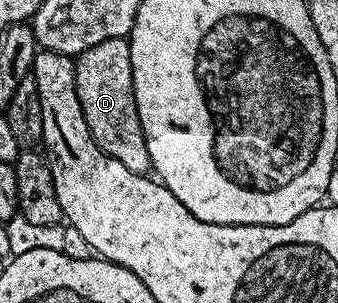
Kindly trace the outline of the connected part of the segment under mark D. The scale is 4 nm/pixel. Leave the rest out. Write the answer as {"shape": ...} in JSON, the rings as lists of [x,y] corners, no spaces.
{"shape":[[[110,35],[103,43],[87,47],[75,58],[75,87],[83,107],[83,119],[101,148],[111,159],[119,159],[127,171],[148,174],[152,161],[147,151],[145,128],[139,119],[133,90],[131,47],[124,36]]]}

